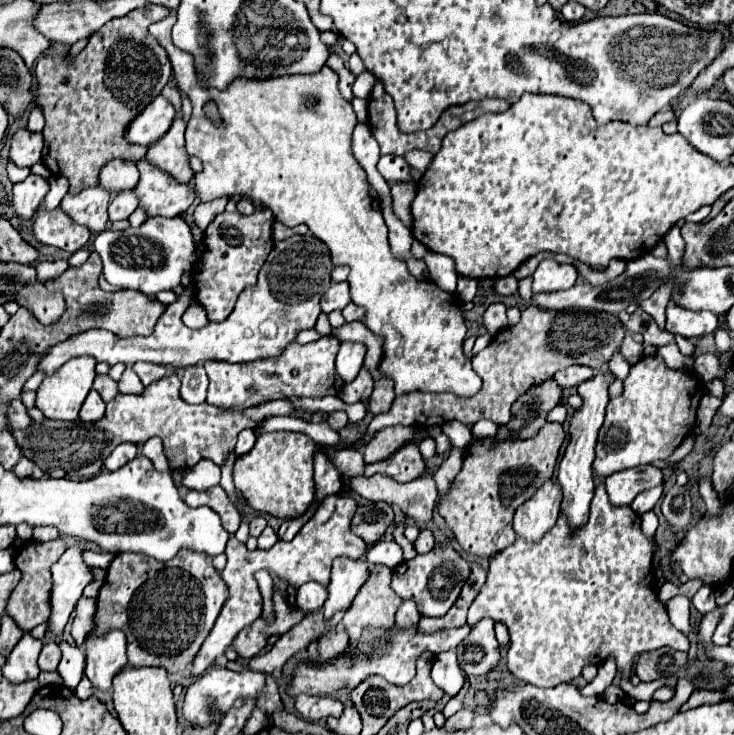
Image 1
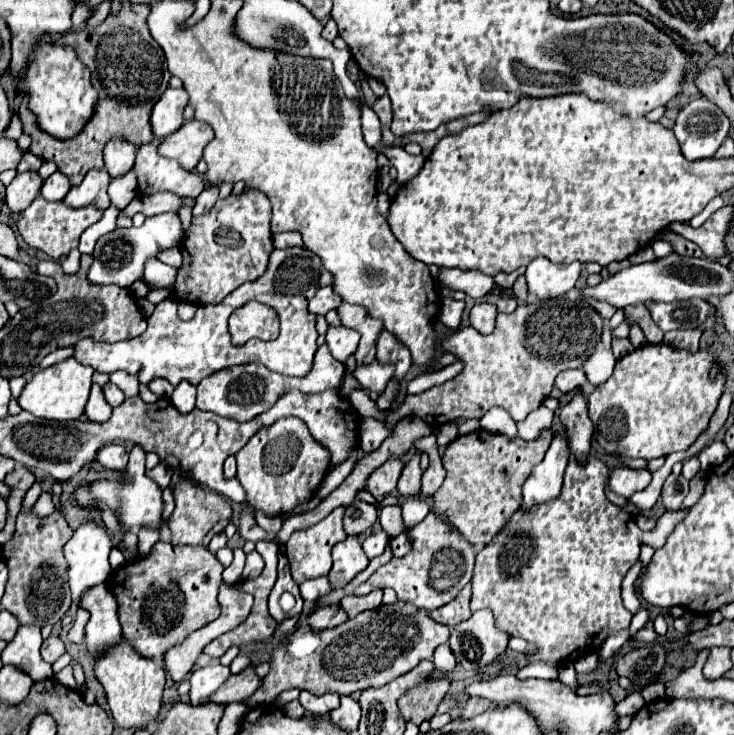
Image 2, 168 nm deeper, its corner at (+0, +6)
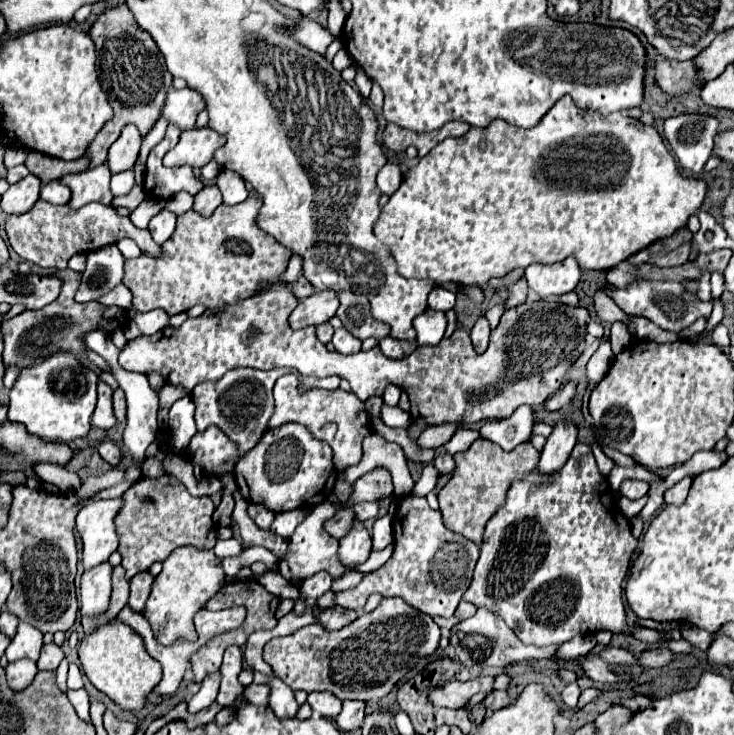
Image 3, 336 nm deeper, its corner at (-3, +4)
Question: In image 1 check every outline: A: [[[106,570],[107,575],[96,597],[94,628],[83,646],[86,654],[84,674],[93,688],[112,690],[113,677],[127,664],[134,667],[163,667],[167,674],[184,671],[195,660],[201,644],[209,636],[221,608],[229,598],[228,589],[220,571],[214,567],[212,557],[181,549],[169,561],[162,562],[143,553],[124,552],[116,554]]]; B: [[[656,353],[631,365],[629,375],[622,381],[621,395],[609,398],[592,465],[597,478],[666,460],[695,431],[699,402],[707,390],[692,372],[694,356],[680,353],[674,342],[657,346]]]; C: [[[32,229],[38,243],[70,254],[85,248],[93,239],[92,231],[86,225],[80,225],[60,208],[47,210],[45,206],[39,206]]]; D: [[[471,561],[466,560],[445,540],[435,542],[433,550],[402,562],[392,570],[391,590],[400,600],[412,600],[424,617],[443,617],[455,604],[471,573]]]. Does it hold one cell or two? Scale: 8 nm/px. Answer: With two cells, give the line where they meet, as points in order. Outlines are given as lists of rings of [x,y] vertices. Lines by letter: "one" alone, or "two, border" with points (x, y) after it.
A: two, border (92, 632), (102, 633), (112, 628), (122, 630), (125, 636), (125, 653), (128, 663)
B: two, border (656, 354), (672, 368), (691, 371)
C: one
D: one

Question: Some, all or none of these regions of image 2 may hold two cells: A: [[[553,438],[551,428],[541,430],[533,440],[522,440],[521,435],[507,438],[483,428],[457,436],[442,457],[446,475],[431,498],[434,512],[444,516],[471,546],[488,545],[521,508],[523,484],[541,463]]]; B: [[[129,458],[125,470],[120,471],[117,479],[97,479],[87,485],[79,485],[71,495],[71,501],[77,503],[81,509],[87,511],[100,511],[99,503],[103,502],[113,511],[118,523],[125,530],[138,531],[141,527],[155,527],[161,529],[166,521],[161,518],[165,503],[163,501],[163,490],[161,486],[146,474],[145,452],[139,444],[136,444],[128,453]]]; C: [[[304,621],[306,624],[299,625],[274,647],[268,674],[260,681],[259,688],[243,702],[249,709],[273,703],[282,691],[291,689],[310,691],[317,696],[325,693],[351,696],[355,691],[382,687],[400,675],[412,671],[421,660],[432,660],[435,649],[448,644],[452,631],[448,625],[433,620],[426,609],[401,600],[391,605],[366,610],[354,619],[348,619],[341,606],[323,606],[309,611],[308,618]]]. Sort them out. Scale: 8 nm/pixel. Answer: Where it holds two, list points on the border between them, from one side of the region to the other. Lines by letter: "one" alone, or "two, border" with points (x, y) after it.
A: one
B: one
C: two, border (348, 620), (331, 628), (315, 631), (306, 623)

